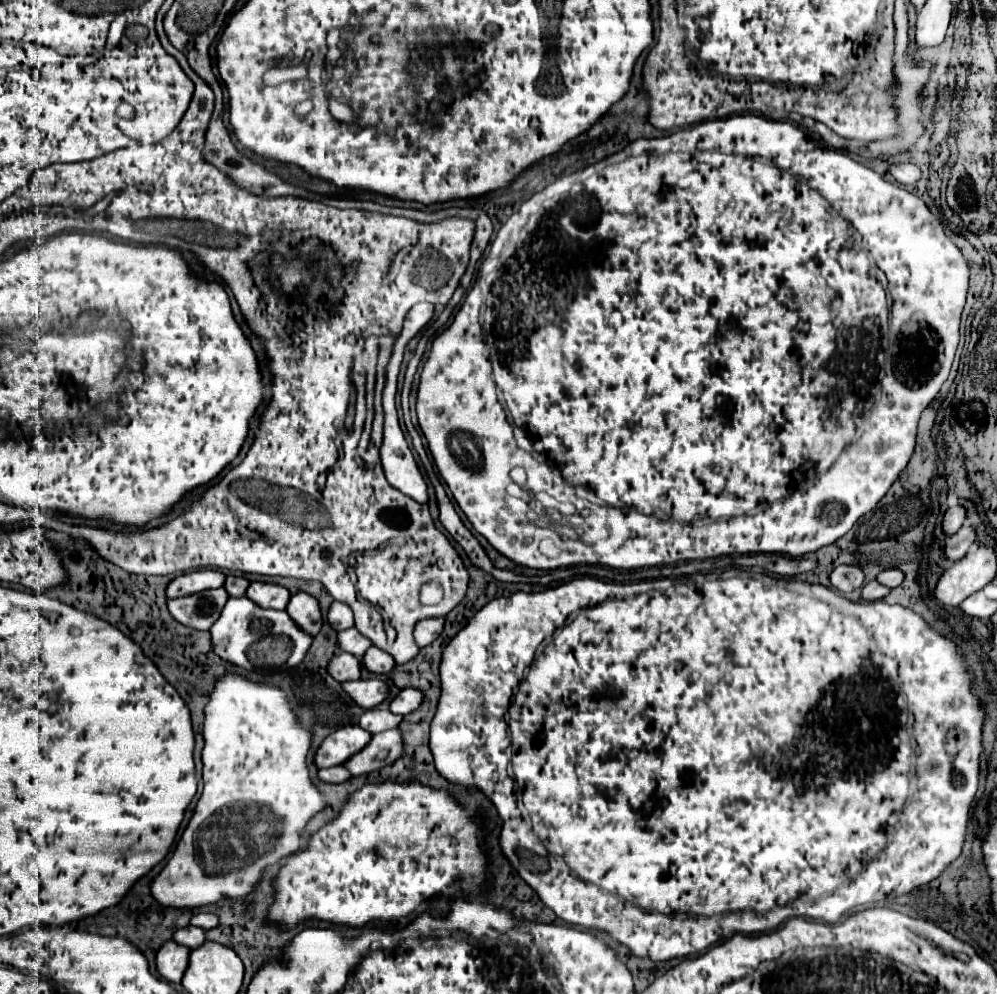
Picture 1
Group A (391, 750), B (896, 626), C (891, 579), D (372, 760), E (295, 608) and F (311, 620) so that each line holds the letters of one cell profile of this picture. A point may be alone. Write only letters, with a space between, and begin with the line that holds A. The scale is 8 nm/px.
A D
B
C
E F

